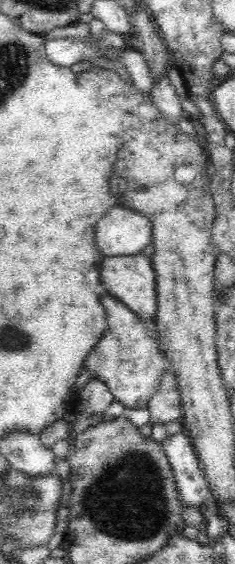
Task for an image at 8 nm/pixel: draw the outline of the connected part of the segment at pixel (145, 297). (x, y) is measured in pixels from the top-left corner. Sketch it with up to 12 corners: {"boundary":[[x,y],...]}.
{"boundary":[[106,257],[101,290],[155,329],[151,257]]}

